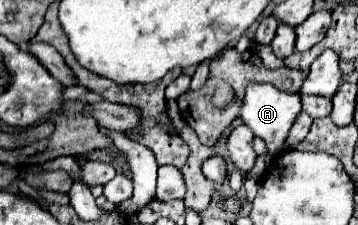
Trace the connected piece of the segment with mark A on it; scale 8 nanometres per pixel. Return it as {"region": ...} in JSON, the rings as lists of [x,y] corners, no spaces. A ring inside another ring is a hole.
{"region":[[[250,82],[246,86],[246,94],[242,98],[240,118],[254,132],[254,136],[260,136],[266,142],[268,154],[276,154],[284,148],[284,140],[286,140],[288,130],[290,130],[292,122],[296,120],[296,114],[300,112],[300,108],[302,108],[302,104],[300,104],[298,94],[278,90],[278,88],[274,88],[274,84]]]}

